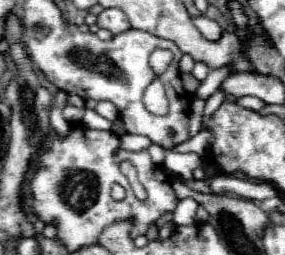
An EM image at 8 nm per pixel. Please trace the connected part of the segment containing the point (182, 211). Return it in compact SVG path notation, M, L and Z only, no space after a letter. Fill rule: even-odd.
M186 197L178 203L178 207L174 209L174 223L176 225L188 225L194 223L194 215L198 209L198 201L192 197Z

